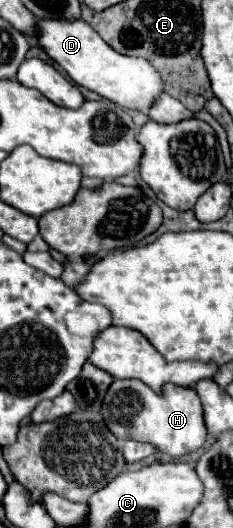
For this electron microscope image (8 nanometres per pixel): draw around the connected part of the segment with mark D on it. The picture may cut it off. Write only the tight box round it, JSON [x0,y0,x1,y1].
[36,20,164,112]

